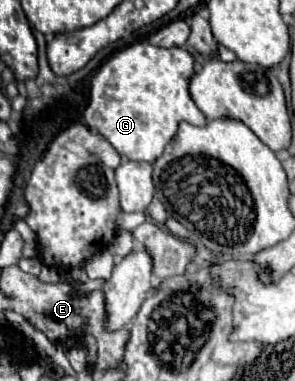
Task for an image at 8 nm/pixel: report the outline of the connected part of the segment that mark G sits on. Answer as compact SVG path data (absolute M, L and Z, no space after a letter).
M150 41L118 51L92 77L90 103L84 121L102 133L110 145L132 161L156 161L178 131L180 121L204 127L208 121L190 97L190 77L196 73L194 55L184 47L156 47Z

